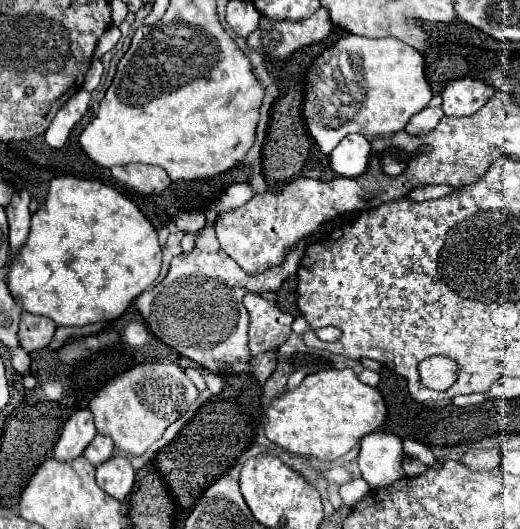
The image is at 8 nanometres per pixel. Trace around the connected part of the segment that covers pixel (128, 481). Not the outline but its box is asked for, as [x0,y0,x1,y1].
[96,456,134,502]

